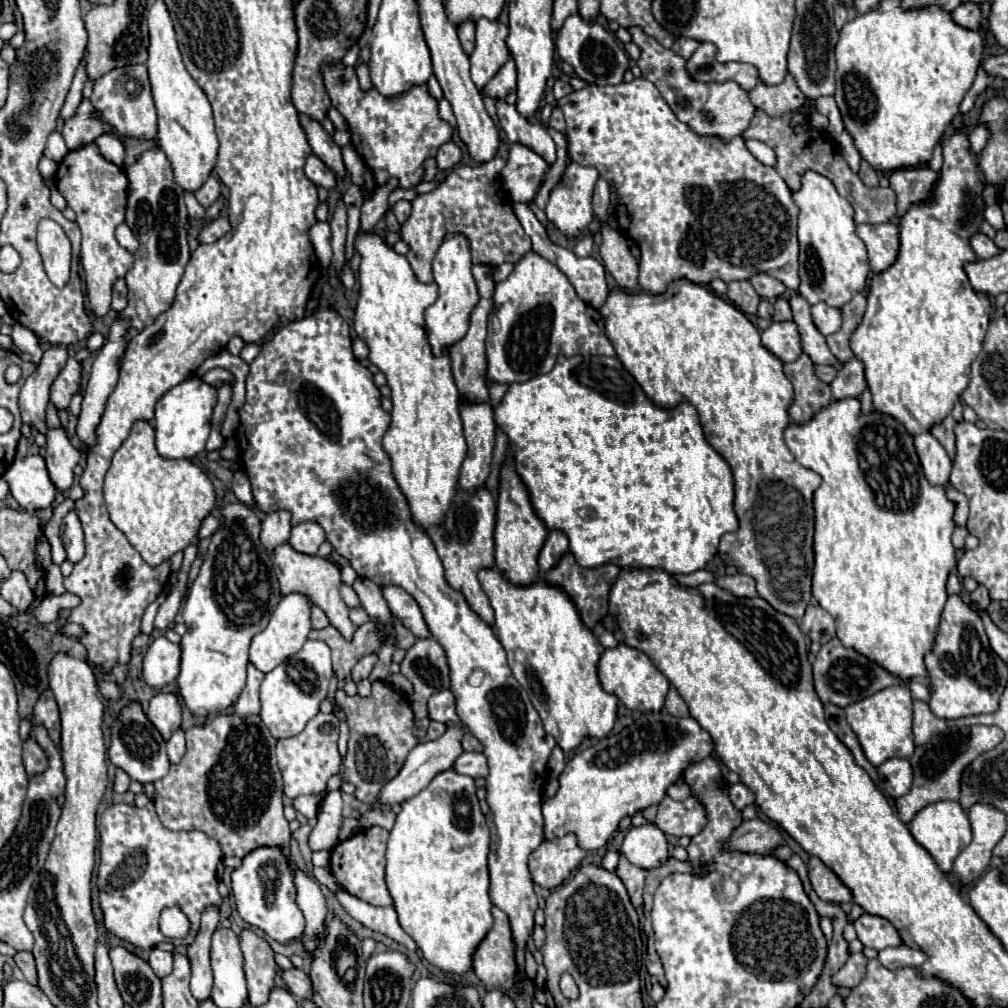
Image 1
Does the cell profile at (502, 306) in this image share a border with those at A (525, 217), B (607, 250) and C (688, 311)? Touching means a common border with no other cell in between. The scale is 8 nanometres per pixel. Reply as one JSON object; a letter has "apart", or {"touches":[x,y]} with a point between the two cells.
{"A":{"touches":[567,279]},"B":"apart","C":{"touches":[605,332]}}

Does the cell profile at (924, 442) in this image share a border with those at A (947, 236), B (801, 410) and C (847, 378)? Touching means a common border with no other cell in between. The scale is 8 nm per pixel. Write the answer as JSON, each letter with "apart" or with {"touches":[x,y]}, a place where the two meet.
{"A":{"touches":[921,432]},"B":"apart","C":"apart"}

